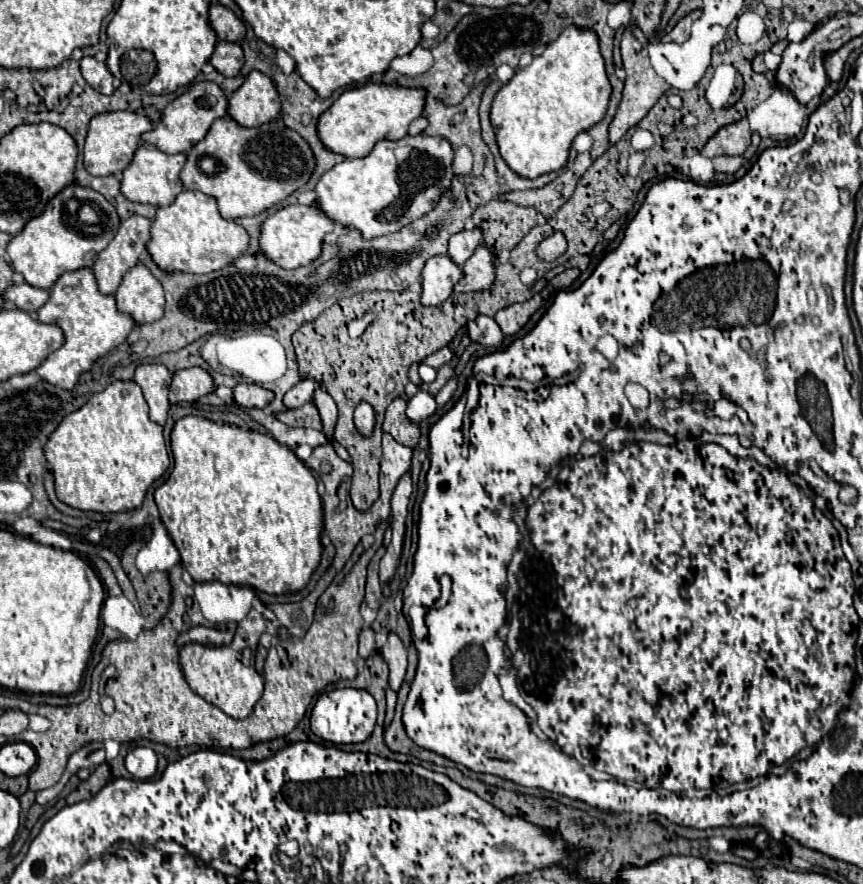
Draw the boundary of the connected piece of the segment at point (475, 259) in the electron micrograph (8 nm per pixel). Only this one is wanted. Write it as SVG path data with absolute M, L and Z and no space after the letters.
M478 247L474 255L460 267L464 279L456 283L454 291L482 291L494 283L494 257L486 247Z

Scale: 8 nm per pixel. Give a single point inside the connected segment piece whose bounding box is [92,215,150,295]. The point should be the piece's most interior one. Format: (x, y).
(124, 251)

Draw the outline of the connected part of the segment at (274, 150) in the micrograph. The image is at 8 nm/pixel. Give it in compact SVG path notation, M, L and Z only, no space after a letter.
M230 117L212 123L206 137L186 153L180 181L186 189L202 191L216 199L224 219L252 217L284 201L292 191L306 185L314 171L314 155L308 143L282 121L260 127L240 127Z

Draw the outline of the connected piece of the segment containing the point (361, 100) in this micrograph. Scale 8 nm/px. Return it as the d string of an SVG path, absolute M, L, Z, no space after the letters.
M368 83L364 87L344 91L326 111L320 115L316 129L324 147L344 157L366 157L378 139L402 139L408 125L420 117L424 107L424 91L404 89L396 85Z

